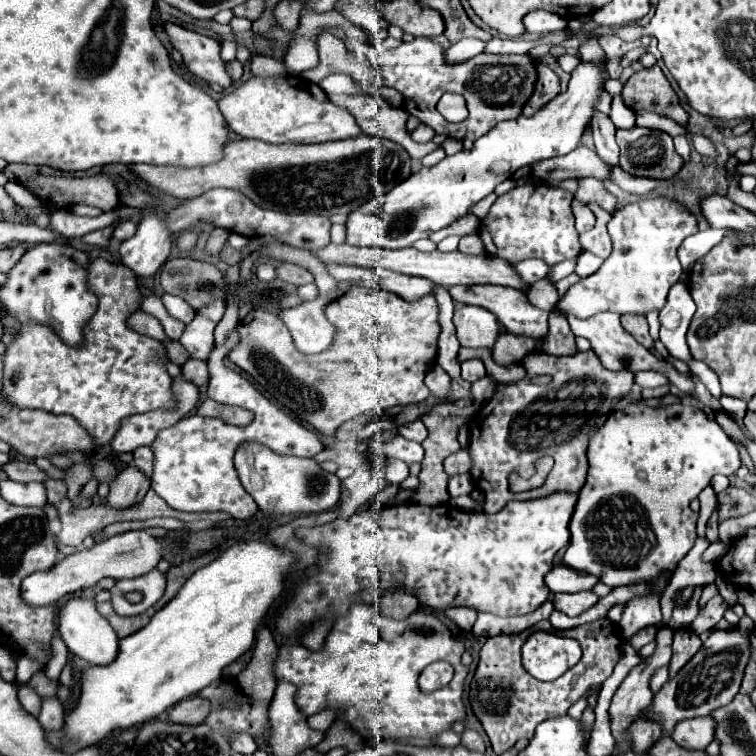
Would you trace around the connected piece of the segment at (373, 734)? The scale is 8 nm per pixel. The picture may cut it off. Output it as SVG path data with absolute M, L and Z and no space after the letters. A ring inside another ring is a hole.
M355 603L347 615L343 615L331 629L325 639L323 651L309 651L303 645L283 645L279 647L279 655L275 661L275 677L283 677L283 681L291 681L299 685L297 689L297 705L305 715L315 715L323 707L335 707L337 719L345 721L351 729L355 729L365 741L369 737L371 743L381 739L401 739L401 737L421 737L431 739L441 731L449 729L451 723L465 719L465 705L461 701L463 681L467 677L467 667L461 665L461 655L465 645L461 639L455 639L449 629L441 623L441 619L429 609L413 611L405 621L393 621L379 613L375 605ZM447 661L455 667L455 675L449 685L443 689L423 695L417 687L417 679L421 671L435 663Z

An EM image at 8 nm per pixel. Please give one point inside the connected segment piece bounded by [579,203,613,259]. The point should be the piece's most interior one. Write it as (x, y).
(597, 241)

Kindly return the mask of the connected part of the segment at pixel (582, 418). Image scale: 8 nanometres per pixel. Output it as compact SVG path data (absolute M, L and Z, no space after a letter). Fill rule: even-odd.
M583 351L573 357L553 357L546 353L529 353L521 363L527 369L527 377L517 383L511 383L511 385L499 383L493 399L485 405L485 409L481 413L477 413L473 417L471 429L469 429L469 455L473 461L471 477L475 481L475 487L485 491L485 507L483 509L487 509L487 513L499 511L505 503L509 503L513 499L537 499L537 497L545 497L545 495L551 495L557 491L577 493L583 487L583 481L587 475L585 451L587 451L587 441L589 441L591 433L607 419L607 415L613 411L613 405L617 403L617 399L627 395L633 387L633 373L605 369L601 365L597 353L593 353L593 351ZM543 373L553 377L553 381L549 385L539 387L539 385L529 383L529 377L543 375ZM545 455L551 455L555 459L555 465L549 471L545 483L541 487L525 491L525 493L511 493L509 491L509 475L511 473L525 475L527 473L525 469L529 469L529 467L533 469L535 461Z

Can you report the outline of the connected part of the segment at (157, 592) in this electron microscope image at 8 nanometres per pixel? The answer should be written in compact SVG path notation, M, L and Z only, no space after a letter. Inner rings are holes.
M151 569L149 573L135 577L135 579L119 579L115 583L115 587L111 589L111 603L113 609L119 615L139 615L143 611L147 611L155 601L159 601L165 593L165 583L167 583L167 575L161 573L159 569ZM129 591L141 591L143 593L143 601L133 605L125 599L125 593Z

